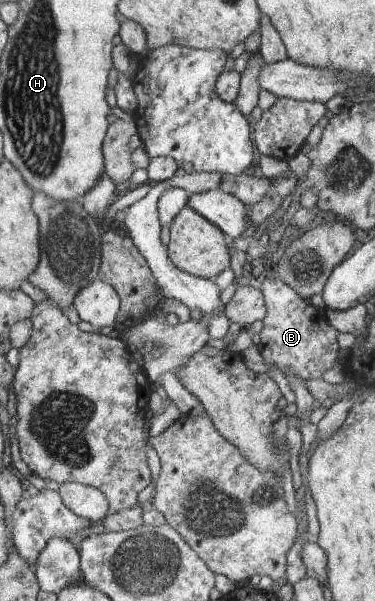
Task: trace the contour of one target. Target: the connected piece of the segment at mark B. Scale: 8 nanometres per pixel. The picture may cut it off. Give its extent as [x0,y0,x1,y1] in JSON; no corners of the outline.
[260,277,340,380]

